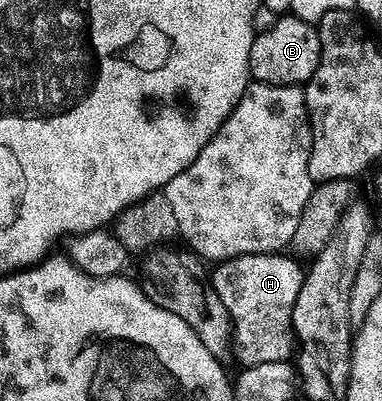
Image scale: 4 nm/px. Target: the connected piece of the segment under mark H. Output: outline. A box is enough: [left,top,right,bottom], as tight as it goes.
[211,252,305,367]

